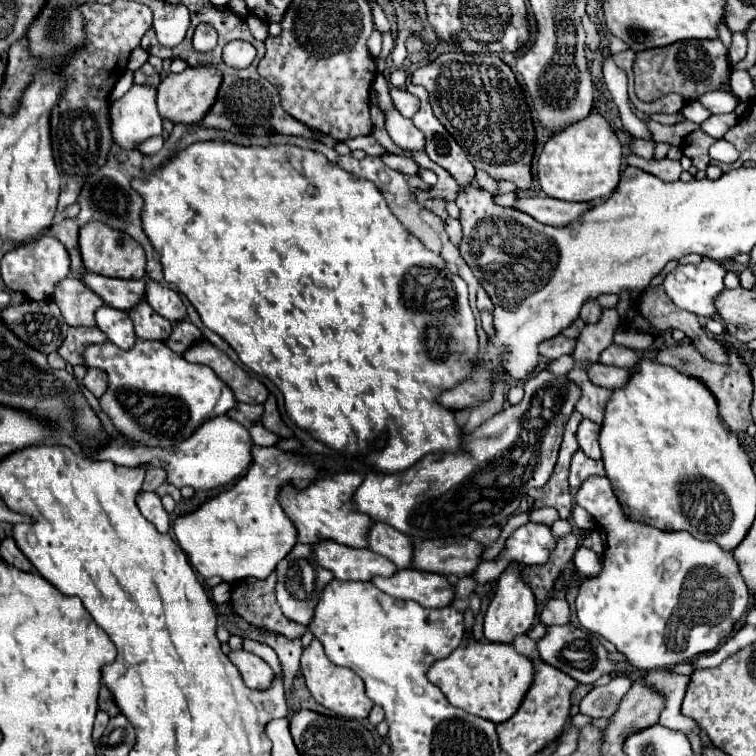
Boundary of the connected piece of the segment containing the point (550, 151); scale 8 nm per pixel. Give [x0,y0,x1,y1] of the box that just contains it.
[537,112,621,202]

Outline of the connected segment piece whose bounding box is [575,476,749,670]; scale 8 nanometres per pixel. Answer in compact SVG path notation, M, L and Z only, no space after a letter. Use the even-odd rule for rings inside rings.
M589 476L589 480L583 480L583 484L579 486L579 490L575 494L575 502L579 506L583 506L593 516L593 520L599 528L605 528L605 536L607 536L607 548L605 548L602 558L602 570L593 578L583 578L581 588L579 588L579 596L575 602L577 618L585 630L597 632L603 638L607 638L609 642L613 642L617 646L617 650L623 652L627 656L627 660L639 670L667 670L669 666L675 666L679 662L693 660L693 656L697 656L697 654L715 650L731 634L733 626L741 620L741 616L749 604L749 590L745 588L745 580L741 580L741 572L737 568L733 552L725 552L723 548L717 548L717 544L713 544L713 542L701 542L701 540L689 536L689 532L663 532L663 530L657 530L653 526L647 526L647 524L641 524L641 522L629 518L623 512L621 504L617 502L617 496L613 494L611 484L605 476Z

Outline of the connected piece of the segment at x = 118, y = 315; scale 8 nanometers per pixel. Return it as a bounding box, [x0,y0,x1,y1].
[95,304,135,348]

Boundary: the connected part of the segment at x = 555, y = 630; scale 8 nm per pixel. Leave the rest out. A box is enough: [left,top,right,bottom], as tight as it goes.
[537,624,621,684]

